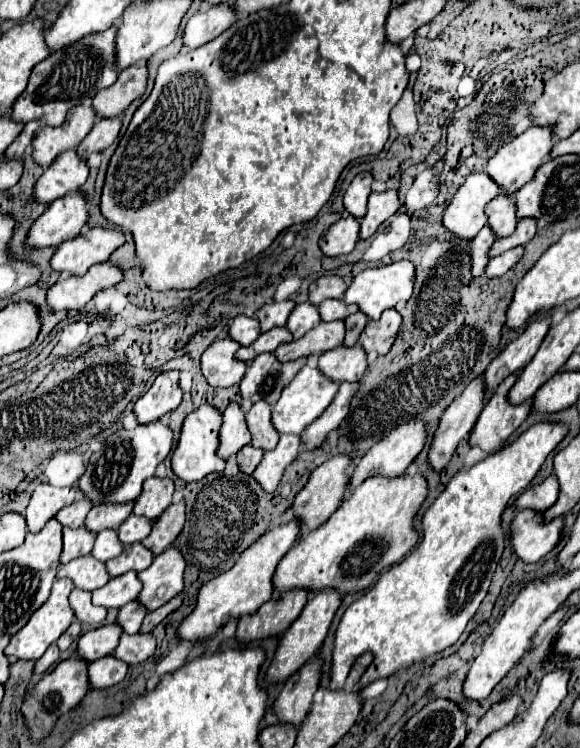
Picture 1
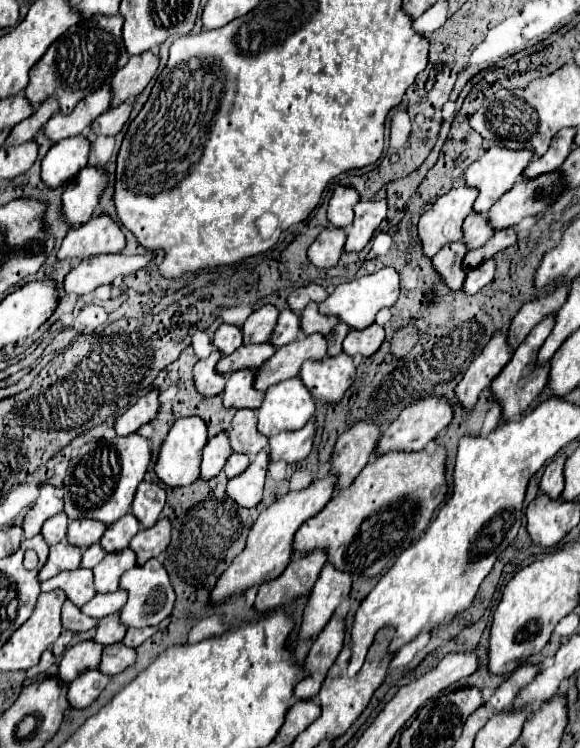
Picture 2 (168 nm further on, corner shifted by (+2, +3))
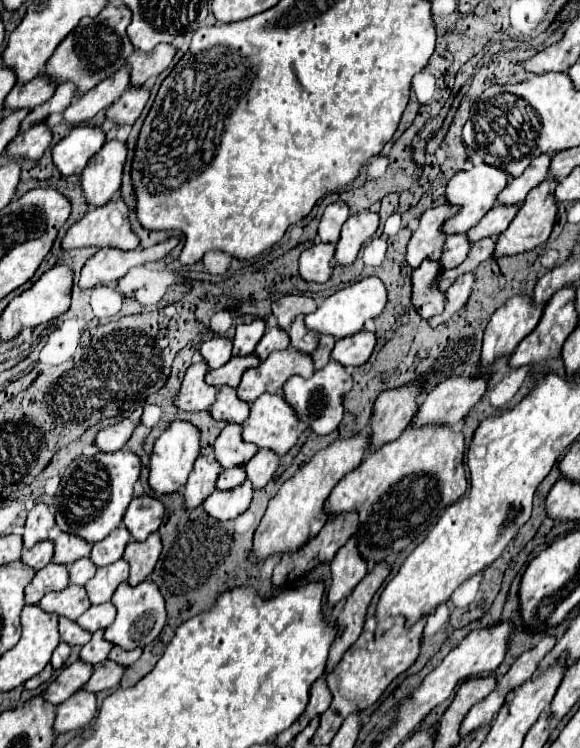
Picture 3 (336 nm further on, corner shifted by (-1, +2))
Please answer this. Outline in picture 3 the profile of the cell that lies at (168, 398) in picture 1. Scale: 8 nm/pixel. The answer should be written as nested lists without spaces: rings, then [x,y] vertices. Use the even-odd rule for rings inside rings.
[[[132,414],[128,418],[124,418],[122,422],[114,424],[114,426],[108,426],[104,430],[98,432],[96,436],[96,446],[102,450],[102,452],[114,452],[114,450],[122,450],[124,444],[128,442],[128,438],[132,436],[134,428],[138,426],[138,414]]]

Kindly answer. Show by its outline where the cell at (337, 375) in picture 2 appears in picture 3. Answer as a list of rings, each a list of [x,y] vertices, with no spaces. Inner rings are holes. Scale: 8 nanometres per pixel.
[[[330,362],[322,370],[316,370],[316,374],[306,380],[302,376],[292,376],[284,386],[284,398],[302,414],[302,420],[308,424],[308,428],[316,434],[330,434],[338,428],[344,414],[344,396],[352,390],[352,376],[350,372],[338,364]]]

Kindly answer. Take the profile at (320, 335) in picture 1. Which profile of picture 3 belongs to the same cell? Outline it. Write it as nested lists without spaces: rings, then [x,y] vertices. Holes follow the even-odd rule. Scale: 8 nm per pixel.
[[[284,348],[272,352],[258,368],[246,370],[238,386],[238,396],[246,402],[254,402],[264,392],[282,392],[286,380],[294,374],[304,378],[314,376],[312,356],[294,348]]]

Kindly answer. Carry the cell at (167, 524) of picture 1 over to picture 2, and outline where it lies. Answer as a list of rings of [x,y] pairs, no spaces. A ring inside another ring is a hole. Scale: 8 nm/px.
[[[159,519],[155,527],[147,531],[141,529],[129,543],[129,549],[137,555],[137,565],[145,565],[149,559],[159,557],[167,549],[169,537],[171,537],[169,519]]]

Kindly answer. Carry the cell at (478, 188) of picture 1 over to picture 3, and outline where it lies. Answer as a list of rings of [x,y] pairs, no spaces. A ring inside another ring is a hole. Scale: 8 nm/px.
[[[446,202],[442,206],[434,206],[434,208],[426,210],[420,216],[420,224],[408,242],[408,254],[406,254],[406,262],[412,268],[422,264],[422,260],[426,256],[434,258],[434,260],[442,258],[444,242],[446,242],[444,224],[446,224],[446,220],[456,216],[458,210],[462,210],[462,206],[452,206],[450,202]]]

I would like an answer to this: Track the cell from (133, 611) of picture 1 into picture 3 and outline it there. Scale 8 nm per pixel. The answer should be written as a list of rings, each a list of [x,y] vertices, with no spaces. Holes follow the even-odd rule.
[[[96,630],[92,634],[92,640],[80,650],[80,658],[88,664],[98,664],[108,658],[110,650],[112,650],[112,642],[108,644],[108,640],[104,638],[104,630]]]

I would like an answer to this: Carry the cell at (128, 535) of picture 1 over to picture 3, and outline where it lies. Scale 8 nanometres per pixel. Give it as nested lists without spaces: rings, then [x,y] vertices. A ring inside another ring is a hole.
[[[120,526],[118,530],[110,532],[102,542],[96,542],[92,546],[92,554],[90,558],[96,562],[96,566],[108,566],[116,560],[122,558],[126,544],[130,542],[130,532],[126,530],[126,526]]]

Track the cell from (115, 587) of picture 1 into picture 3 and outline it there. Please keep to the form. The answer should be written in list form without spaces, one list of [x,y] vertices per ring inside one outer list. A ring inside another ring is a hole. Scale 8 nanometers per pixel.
[[[104,602],[104,604],[96,604],[96,606],[90,606],[76,622],[90,630],[90,632],[96,632],[98,628],[108,628],[116,618],[116,606],[112,602]]]

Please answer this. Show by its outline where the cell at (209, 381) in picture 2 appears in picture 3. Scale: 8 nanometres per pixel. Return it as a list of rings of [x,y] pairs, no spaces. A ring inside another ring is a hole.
[[[200,360],[186,370],[180,394],[174,400],[178,408],[188,410],[188,412],[208,410],[216,402],[216,388],[204,382],[206,372],[208,372],[206,360]]]

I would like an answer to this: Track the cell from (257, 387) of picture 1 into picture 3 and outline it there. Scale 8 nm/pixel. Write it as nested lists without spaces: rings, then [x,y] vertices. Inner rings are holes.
[[[222,386],[218,388],[218,396],[214,406],[210,408],[210,414],[216,420],[228,420],[228,422],[244,422],[250,414],[250,404],[238,398],[236,388]]]

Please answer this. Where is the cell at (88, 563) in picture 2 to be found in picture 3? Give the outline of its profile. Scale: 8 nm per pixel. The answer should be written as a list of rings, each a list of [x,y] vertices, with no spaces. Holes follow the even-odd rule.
[[[80,558],[70,566],[70,584],[86,584],[96,574],[96,566],[90,558]]]

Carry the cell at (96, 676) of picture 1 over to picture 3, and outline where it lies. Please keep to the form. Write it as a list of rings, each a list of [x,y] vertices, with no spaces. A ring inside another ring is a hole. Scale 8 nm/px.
[[[86,688],[74,692],[66,702],[58,706],[56,726],[54,732],[68,732],[78,730],[90,724],[90,720],[96,714],[96,694],[88,692]]]

